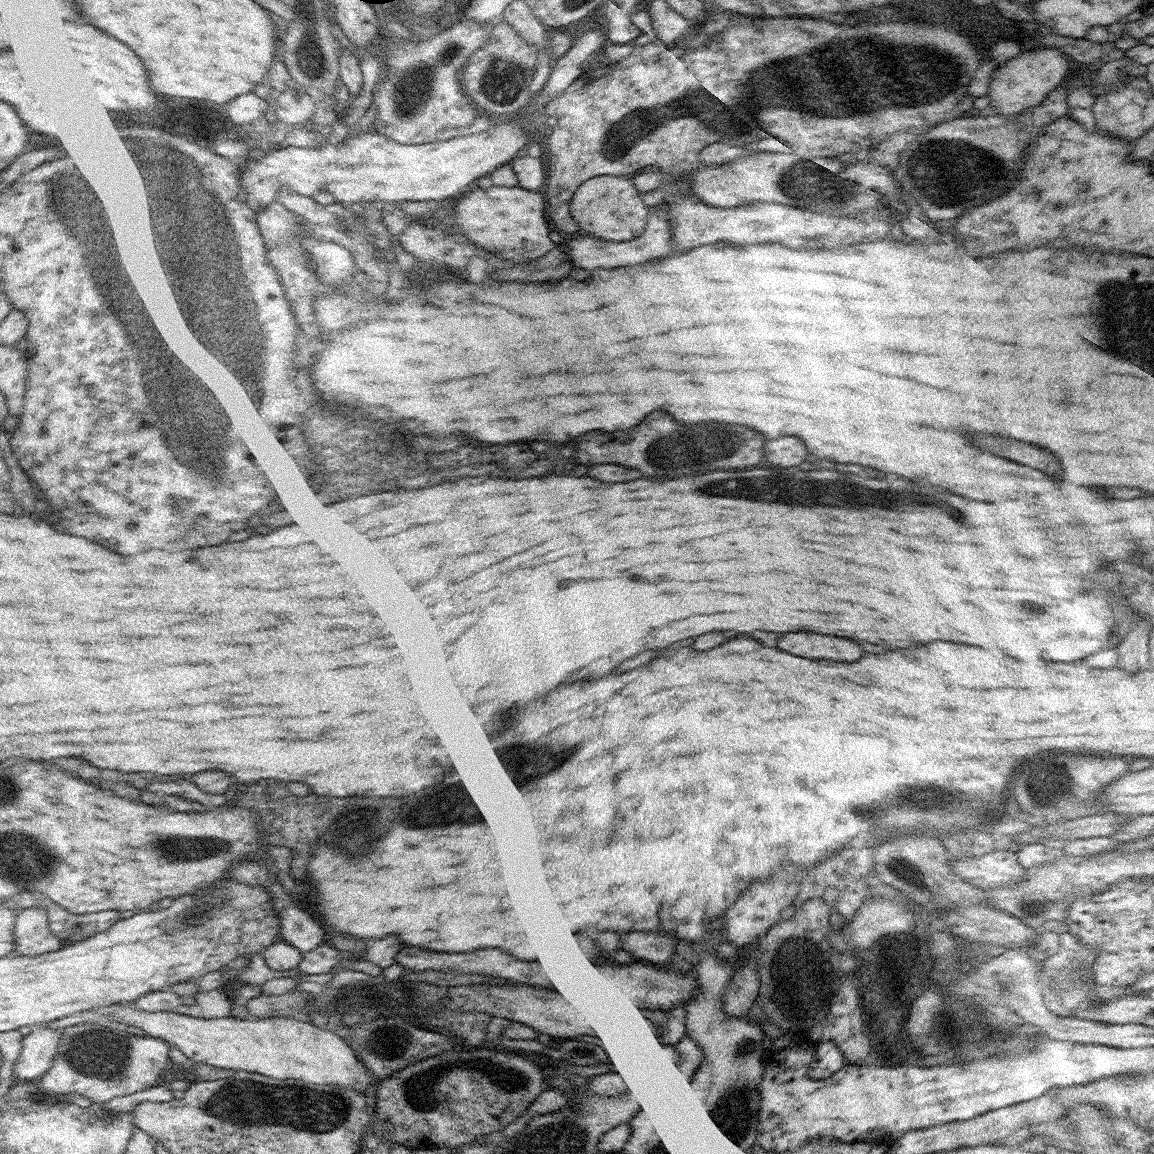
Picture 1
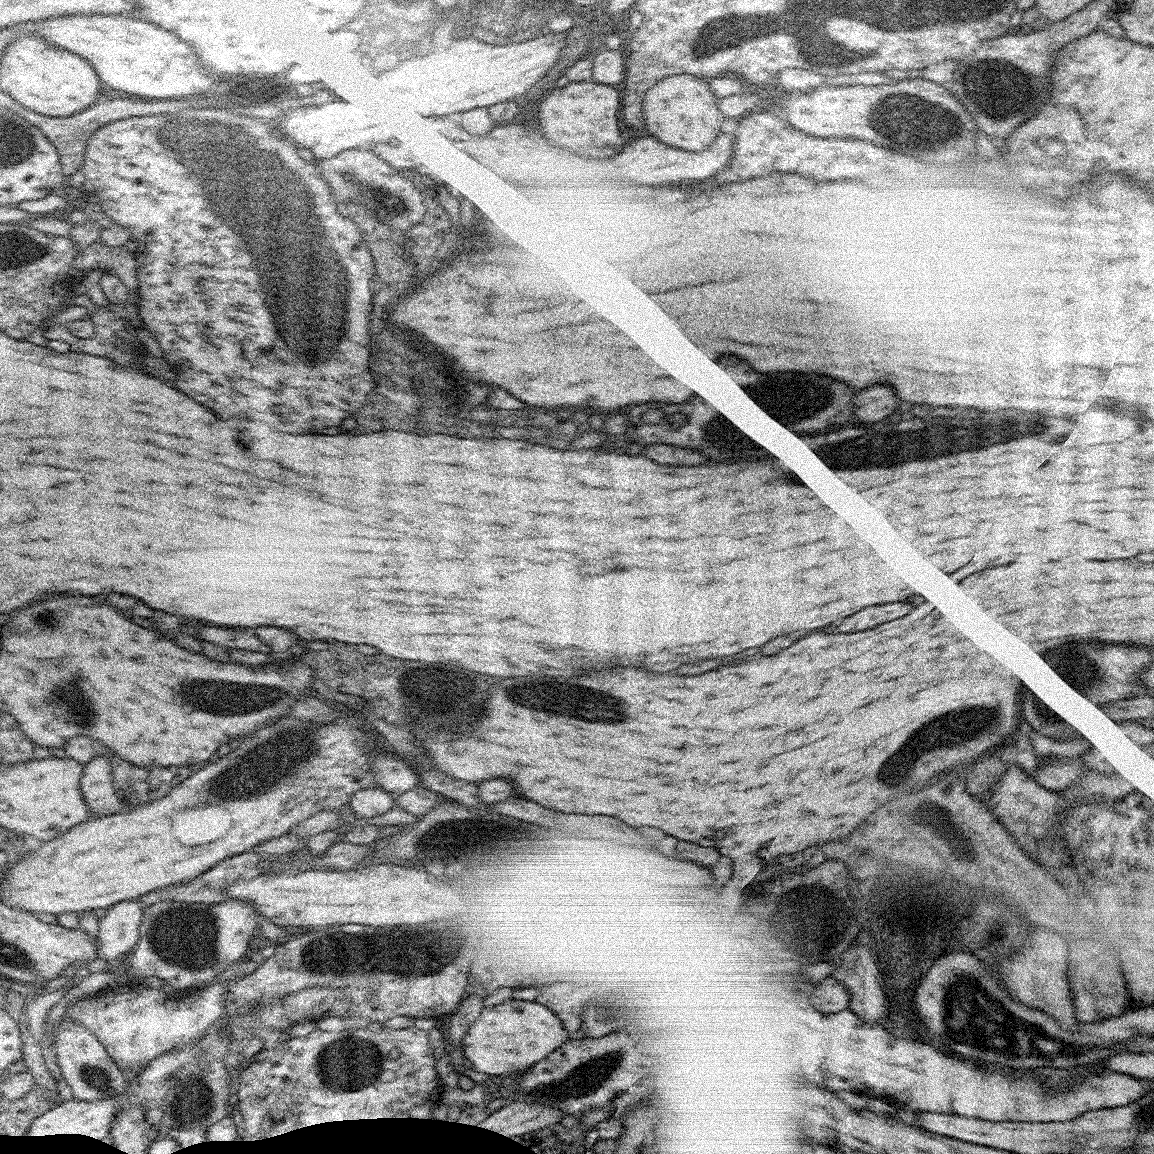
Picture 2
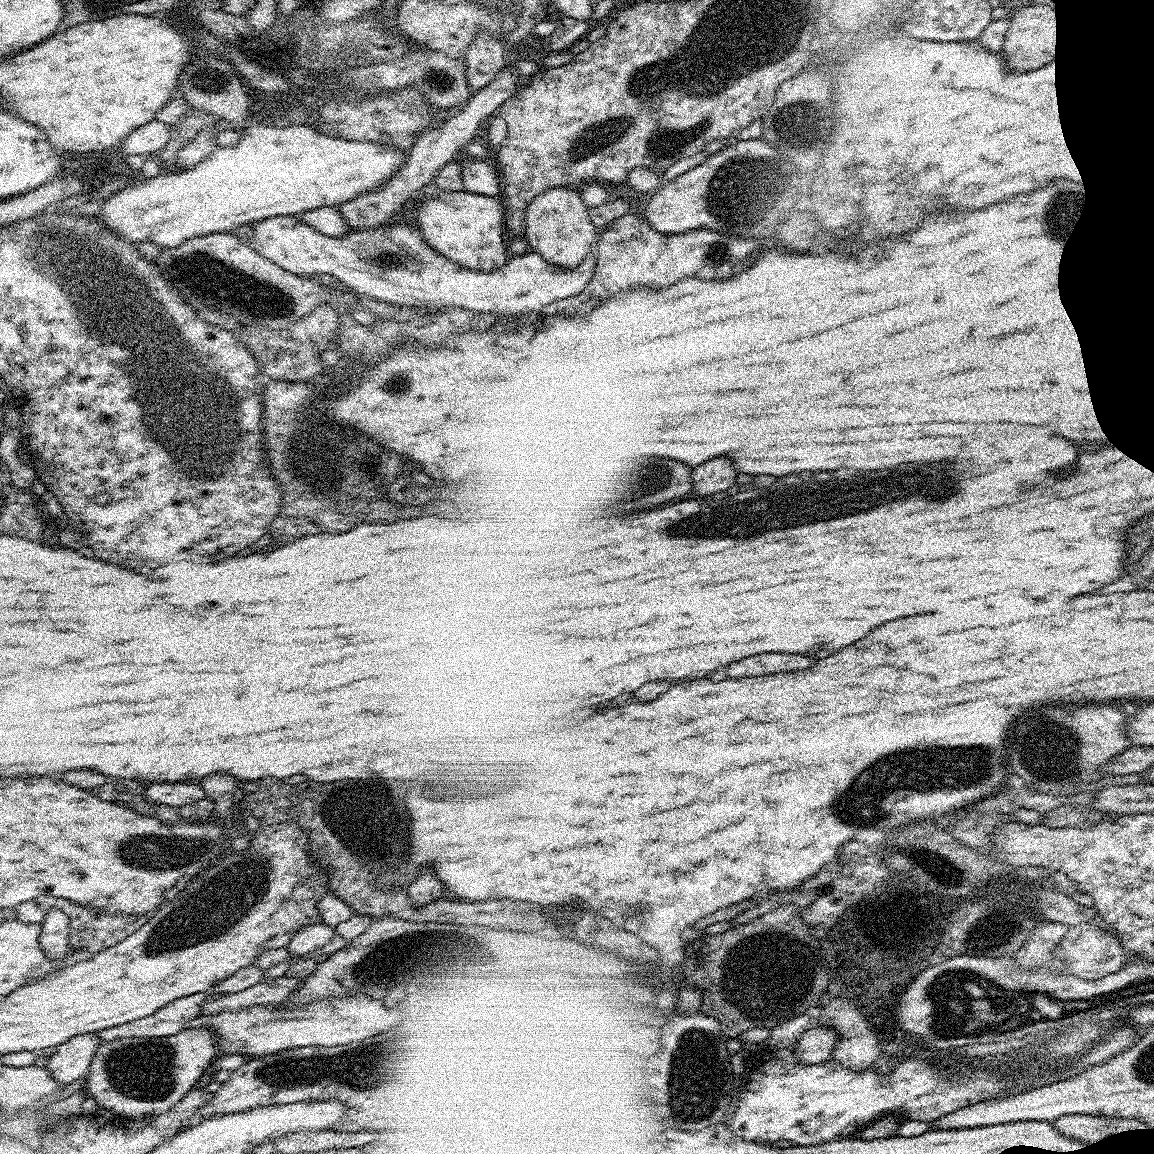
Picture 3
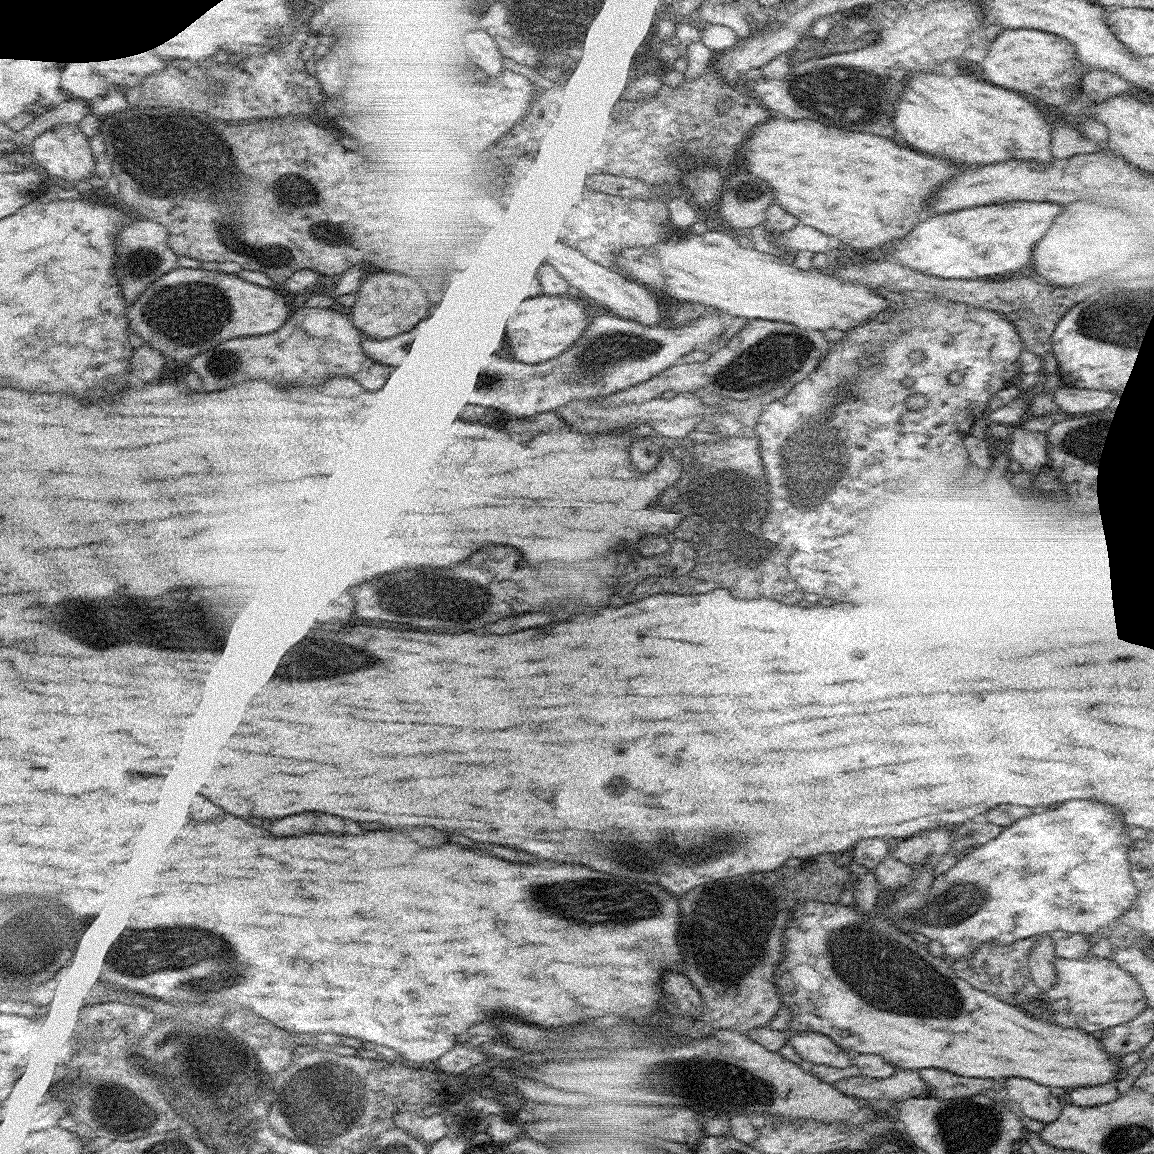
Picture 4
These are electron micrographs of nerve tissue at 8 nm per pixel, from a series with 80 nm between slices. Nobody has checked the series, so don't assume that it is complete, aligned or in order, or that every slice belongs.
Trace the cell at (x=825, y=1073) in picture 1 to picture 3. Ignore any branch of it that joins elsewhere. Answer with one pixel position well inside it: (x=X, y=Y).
(x=815, y=1046)

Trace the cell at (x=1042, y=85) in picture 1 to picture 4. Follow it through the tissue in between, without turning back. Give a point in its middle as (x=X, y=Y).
(x=65, y=150)

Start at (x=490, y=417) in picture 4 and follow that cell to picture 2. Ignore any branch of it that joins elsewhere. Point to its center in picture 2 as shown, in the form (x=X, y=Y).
(x=763, y=143)

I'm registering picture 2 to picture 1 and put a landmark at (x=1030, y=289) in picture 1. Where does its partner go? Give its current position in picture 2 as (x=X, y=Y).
(x=1102, y=207)

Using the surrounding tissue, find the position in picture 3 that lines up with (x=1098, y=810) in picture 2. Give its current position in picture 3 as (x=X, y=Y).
(x=1095, y=836)

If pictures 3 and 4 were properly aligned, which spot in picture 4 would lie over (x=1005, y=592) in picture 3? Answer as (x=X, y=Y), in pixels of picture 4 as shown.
(x=63, y=759)

